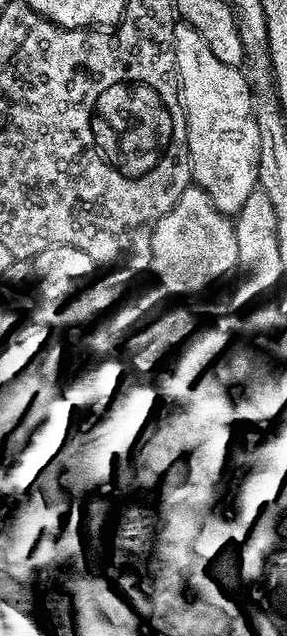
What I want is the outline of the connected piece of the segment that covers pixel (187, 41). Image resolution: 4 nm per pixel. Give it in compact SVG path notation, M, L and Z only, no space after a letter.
M180 21L175 27L175 69L183 110L187 113L187 139L191 153L191 177L194 185L200 186L210 196L220 212L234 216L259 186L261 132L253 112L251 85L247 82L246 73L240 67L221 64L221 60L213 56L209 44L201 40L197 28L193 28L185 21Z

